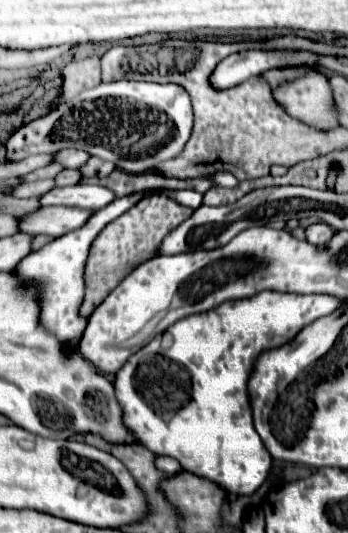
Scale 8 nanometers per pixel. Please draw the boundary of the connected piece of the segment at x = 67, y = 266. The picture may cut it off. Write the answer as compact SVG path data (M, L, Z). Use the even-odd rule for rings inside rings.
M140 193L114 199L110 205L106 205L104 209L100 209L98 213L94 213L84 227L80 227L80 229L76 229L76 231L72 231L68 235L62 235L62 237L54 239L52 243L44 245L40 251L32 251L16 267L16 273L20 273L20 277L24 277L26 281L34 279L40 285L40 291L42 291L40 321L60 341L80 339L82 333L84 333L84 329L86 329L86 319L80 317L80 305L84 301L84 289L86 289L86 285L84 285L84 267L86 267L86 259L88 259L88 251L90 251L92 241L96 239L96 235L108 223L112 223L114 219L118 219L132 205L136 205L140 199L142 199Z

